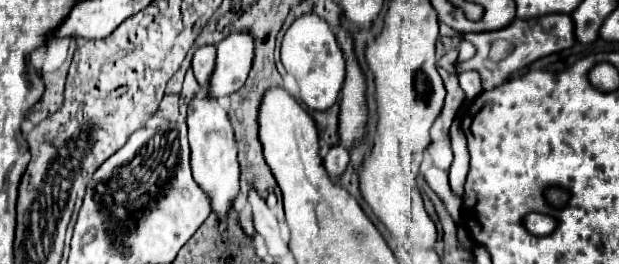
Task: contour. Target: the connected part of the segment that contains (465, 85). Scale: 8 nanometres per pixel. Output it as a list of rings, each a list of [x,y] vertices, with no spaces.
[[[464,71],[464,73],[458,75],[458,79],[460,79],[460,87],[464,89],[468,99],[474,99],[482,91],[482,87],[480,87],[480,73],[478,71]]]

